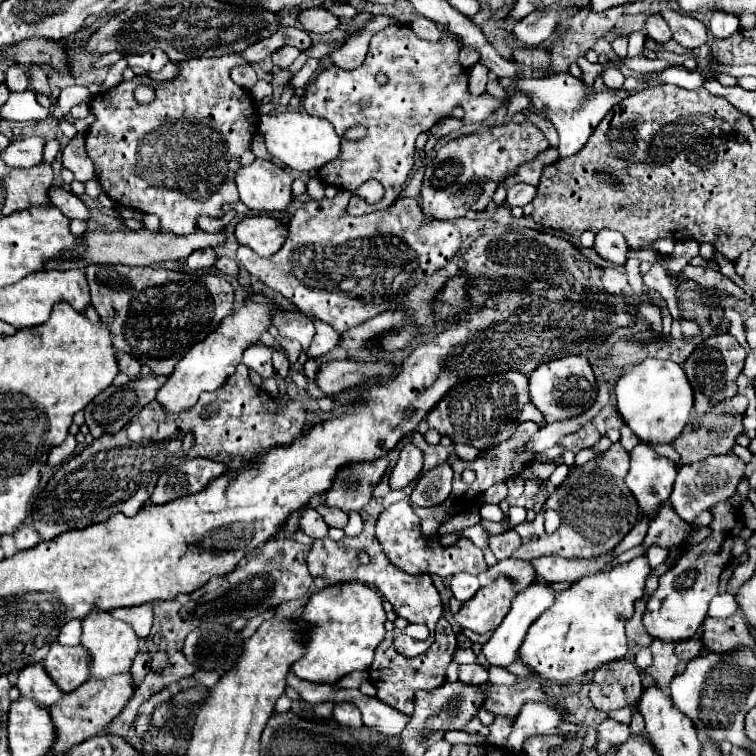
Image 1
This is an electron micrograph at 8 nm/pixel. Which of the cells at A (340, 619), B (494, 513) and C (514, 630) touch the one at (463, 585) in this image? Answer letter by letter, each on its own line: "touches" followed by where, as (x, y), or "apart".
A: apart
B: apart
C: apart

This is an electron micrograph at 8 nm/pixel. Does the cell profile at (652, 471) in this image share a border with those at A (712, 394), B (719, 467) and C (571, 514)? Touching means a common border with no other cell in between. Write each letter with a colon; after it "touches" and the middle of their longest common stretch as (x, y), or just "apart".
A: apart
B: touches (673, 485)
C: touches (629, 488)

